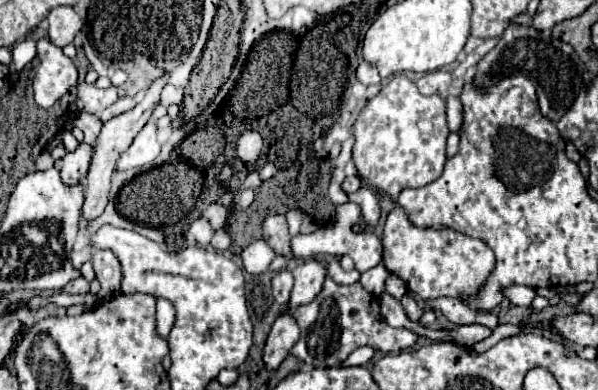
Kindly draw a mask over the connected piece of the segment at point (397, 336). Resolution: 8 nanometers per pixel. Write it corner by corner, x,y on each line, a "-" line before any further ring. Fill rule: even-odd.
326,277
324,289
320,295
306,305
300,305
292,311
300,327
300,339
292,347
292,355
302,359
312,367
334,367
348,359
348,355
368,345
374,351
396,353
412,347
418,341
418,333
408,329
394,329
380,315
380,301
368,293
360,283
354,285
338,285
330,277

